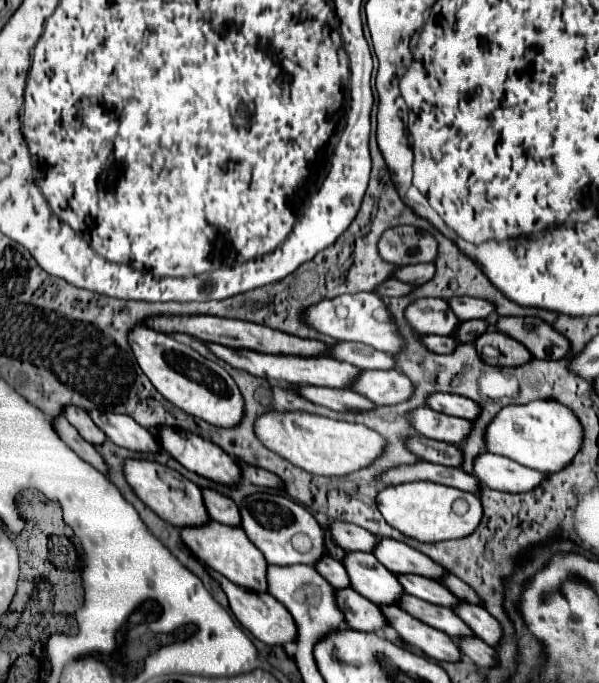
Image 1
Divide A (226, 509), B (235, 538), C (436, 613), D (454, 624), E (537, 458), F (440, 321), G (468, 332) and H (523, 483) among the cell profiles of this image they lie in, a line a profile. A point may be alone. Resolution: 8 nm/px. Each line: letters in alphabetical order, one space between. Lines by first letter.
A
B
C D
E
F
G
H

